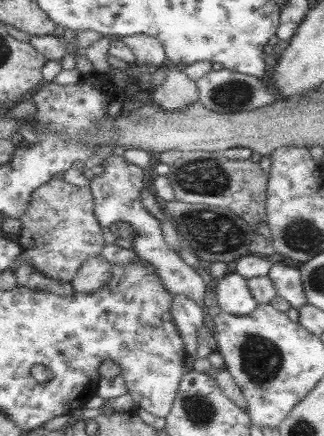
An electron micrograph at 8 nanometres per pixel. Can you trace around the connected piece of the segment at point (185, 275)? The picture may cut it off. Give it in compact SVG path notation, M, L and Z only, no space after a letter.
M107 156L102 162L105 166L104 171L95 176L90 188L95 195L95 214L99 219L99 224L105 228L122 229L127 232L128 238L133 243L133 252L142 260L153 263L158 269L158 275L163 279L166 289L175 295L185 295L187 298L198 302L206 312L205 326L210 326L213 330L213 336L216 340L216 322L214 314L206 310L206 294L208 282L203 278L200 270L190 266L180 258L178 253L171 249L161 232L161 222L149 214L143 204L141 204L141 192L145 188L143 180L145 174L143 168L127 162L123 156Z

